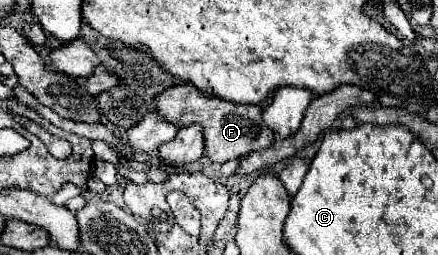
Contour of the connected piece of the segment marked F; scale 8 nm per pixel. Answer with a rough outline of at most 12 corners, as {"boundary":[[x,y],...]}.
{"boundary":[[189,83],[155,99],[181,127],[203,125],[213,163],[269,147],[259,105],[237,105]]}

